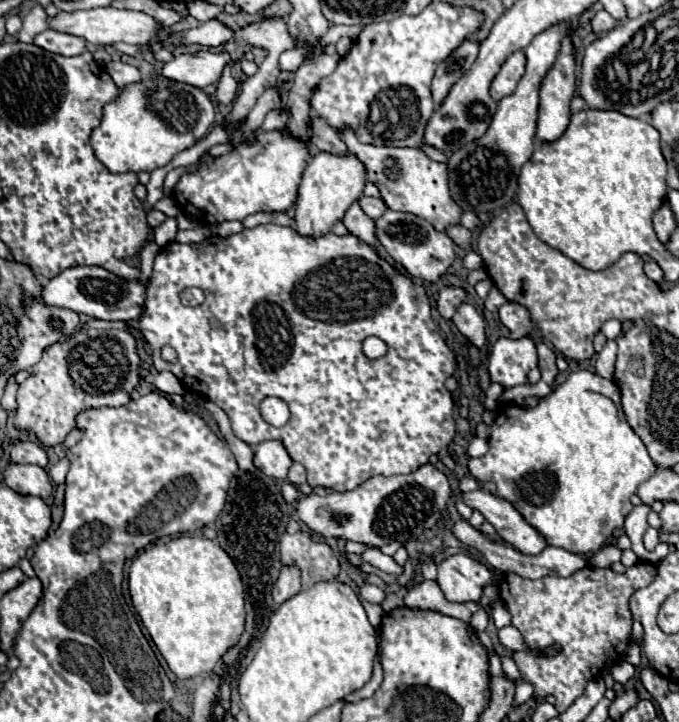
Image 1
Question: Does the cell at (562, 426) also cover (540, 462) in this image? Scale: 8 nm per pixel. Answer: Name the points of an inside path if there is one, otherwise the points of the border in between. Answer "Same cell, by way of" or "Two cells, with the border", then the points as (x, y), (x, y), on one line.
Same cell, by way of (560, 433), (549, 443)

